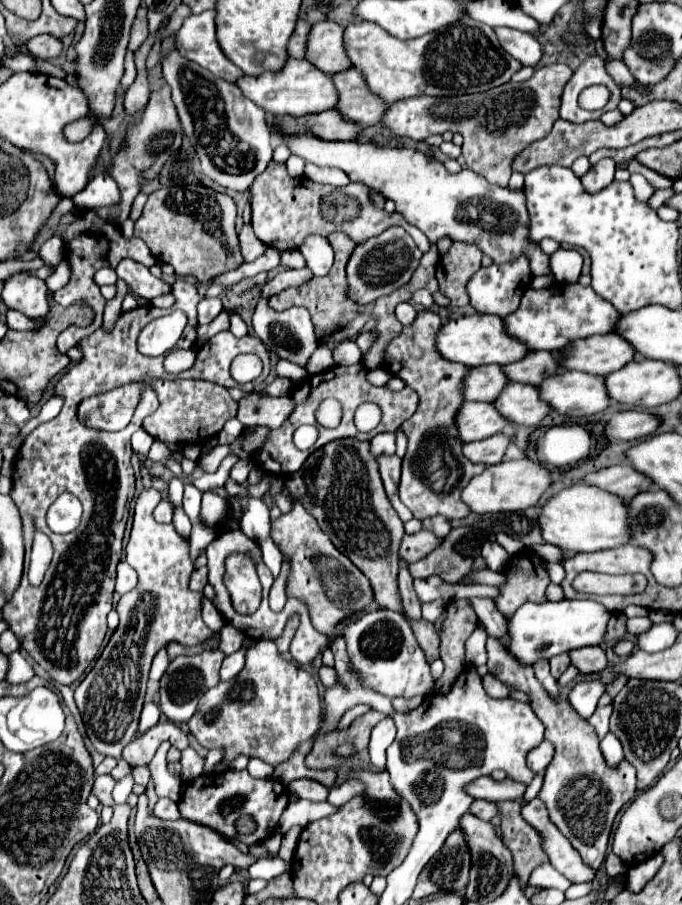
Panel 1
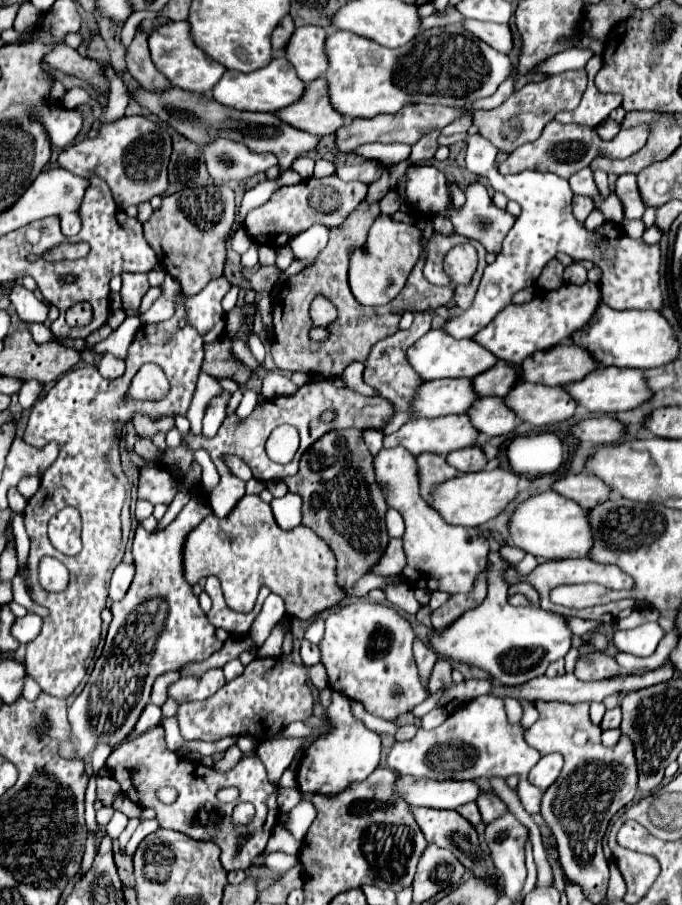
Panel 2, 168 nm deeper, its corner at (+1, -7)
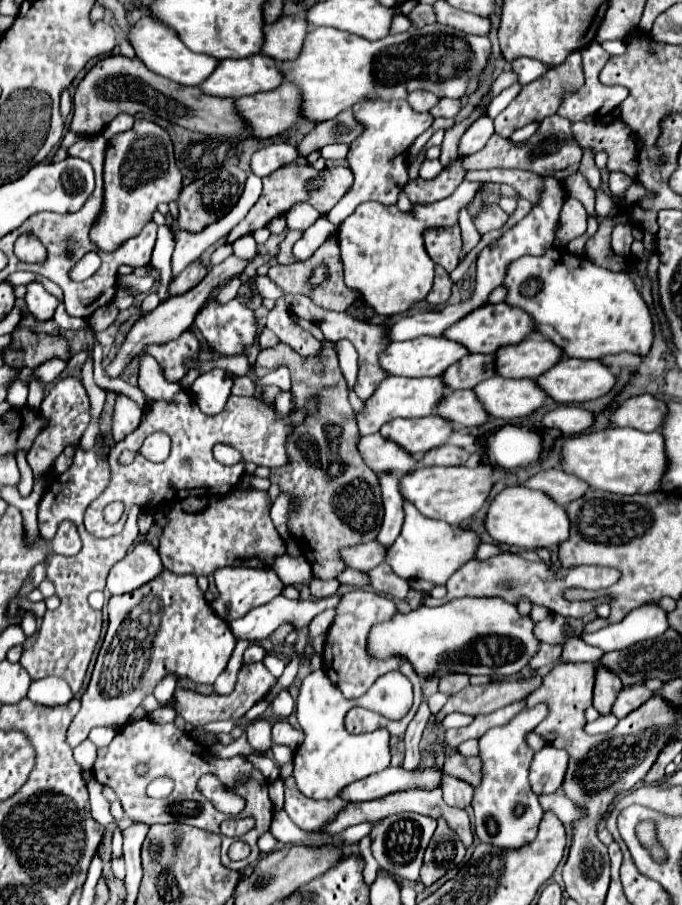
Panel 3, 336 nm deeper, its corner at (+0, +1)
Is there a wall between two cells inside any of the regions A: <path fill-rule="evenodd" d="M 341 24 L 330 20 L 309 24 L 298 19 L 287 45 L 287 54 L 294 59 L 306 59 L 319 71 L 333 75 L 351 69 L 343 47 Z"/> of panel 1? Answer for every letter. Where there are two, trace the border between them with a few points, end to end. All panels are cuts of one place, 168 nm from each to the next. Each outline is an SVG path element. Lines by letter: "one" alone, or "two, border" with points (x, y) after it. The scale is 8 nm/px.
A: two, border (311, 24), (306, 35), (303, 57)

